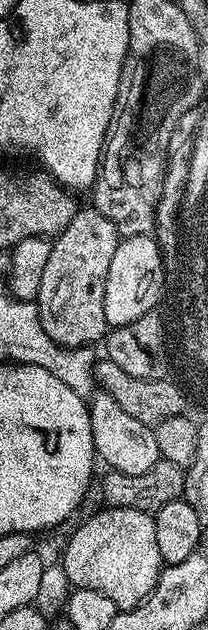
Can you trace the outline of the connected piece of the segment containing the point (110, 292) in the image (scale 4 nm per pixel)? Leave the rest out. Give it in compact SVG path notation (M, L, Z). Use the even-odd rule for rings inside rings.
M151 234L121 238L114 249L114 257L110 260L110 273L106 273L104 312L109 328L130 325L138 321L138 317L156 309L163 290L163 257L156 239Z

